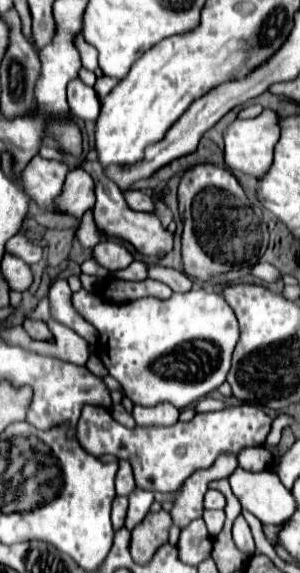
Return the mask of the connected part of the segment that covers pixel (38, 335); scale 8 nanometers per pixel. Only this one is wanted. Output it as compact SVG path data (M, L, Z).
M25 321L23 323L23 329L33 339L39 339L39 341L49 341L51 339L51 333L49 333L49 329L47 329L47 325L43 321Z

